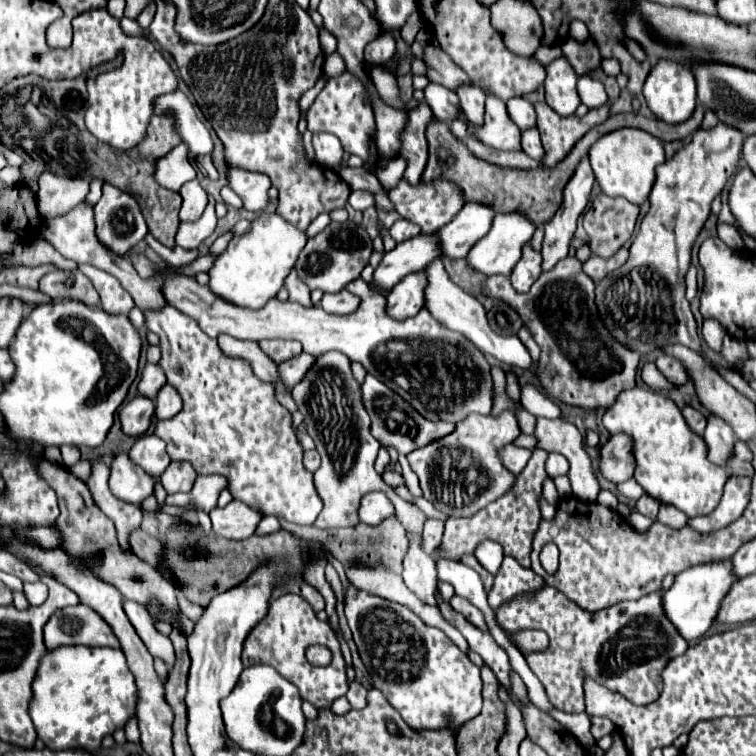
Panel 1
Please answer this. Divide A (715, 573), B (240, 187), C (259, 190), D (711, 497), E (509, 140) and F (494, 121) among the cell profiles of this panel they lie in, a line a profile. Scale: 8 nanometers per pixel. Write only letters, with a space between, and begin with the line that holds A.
A
B C
D
E F

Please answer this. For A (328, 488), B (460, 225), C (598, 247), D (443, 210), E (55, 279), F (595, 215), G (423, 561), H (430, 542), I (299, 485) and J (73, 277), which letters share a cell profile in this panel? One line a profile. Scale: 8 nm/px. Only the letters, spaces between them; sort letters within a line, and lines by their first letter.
A
B
C F
D
E J
G
H
I

